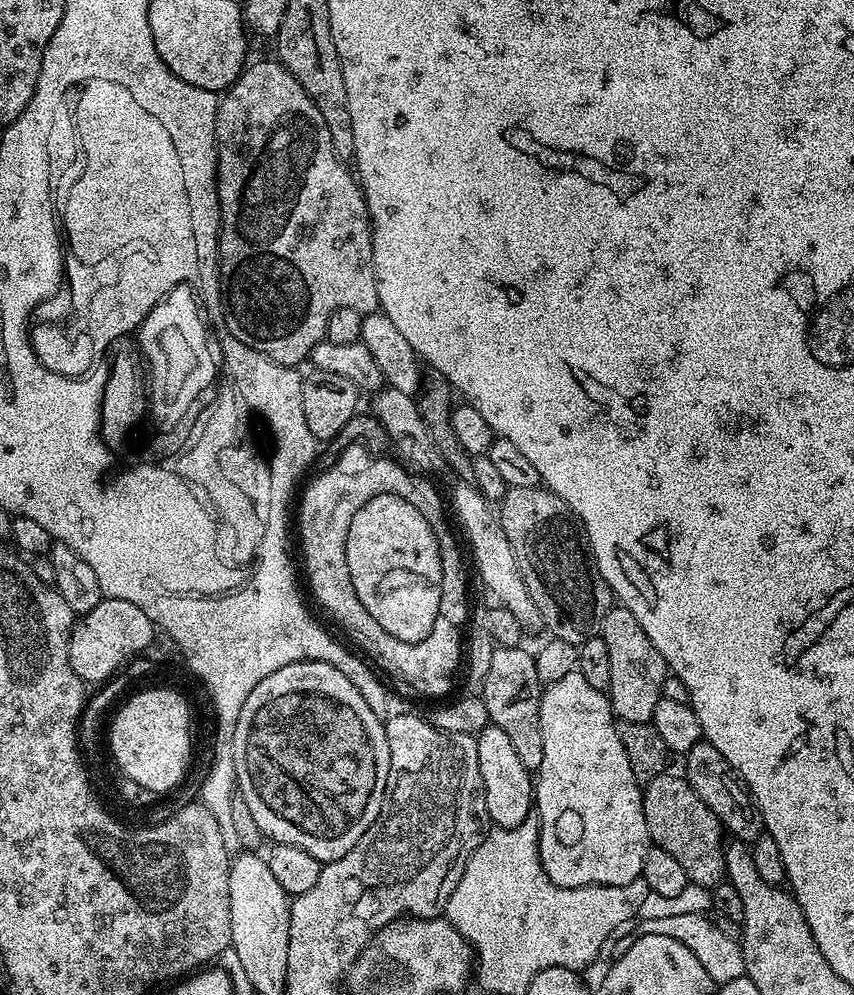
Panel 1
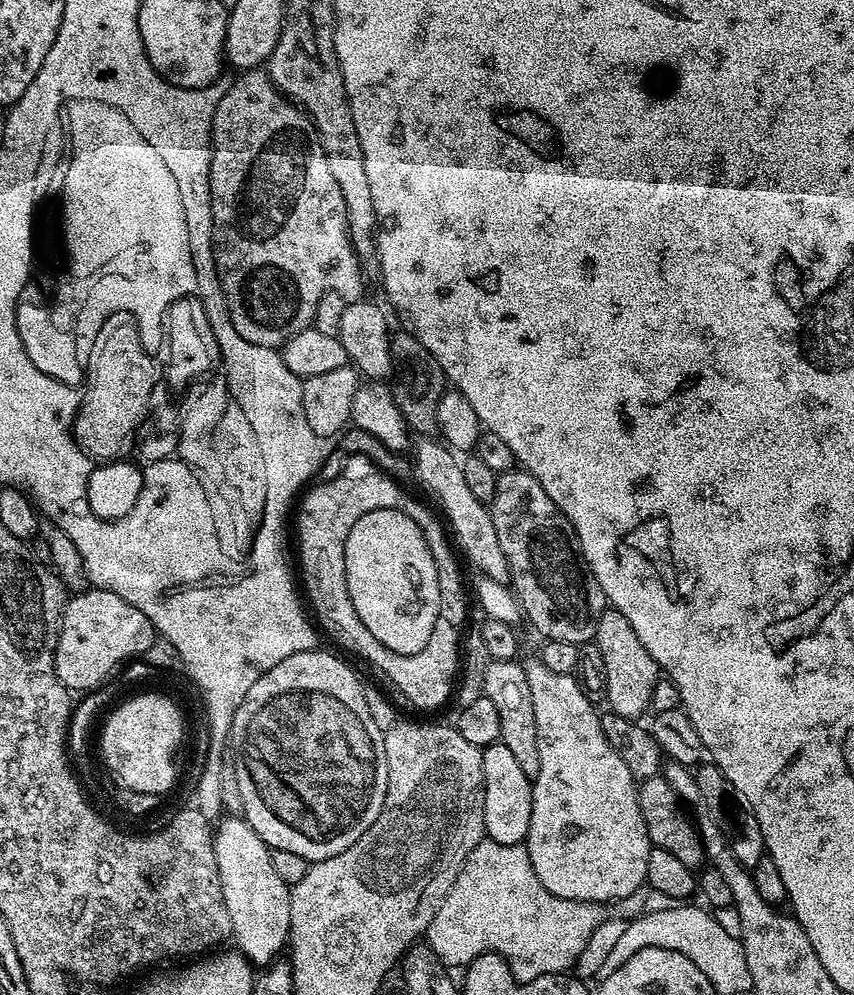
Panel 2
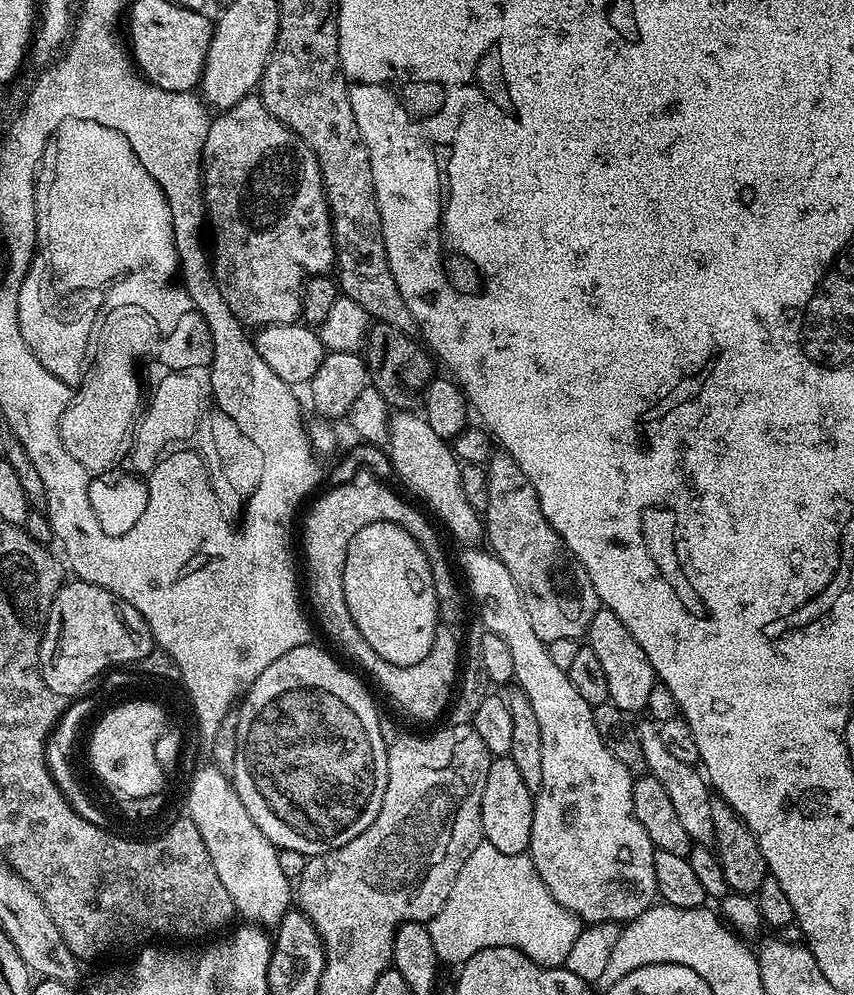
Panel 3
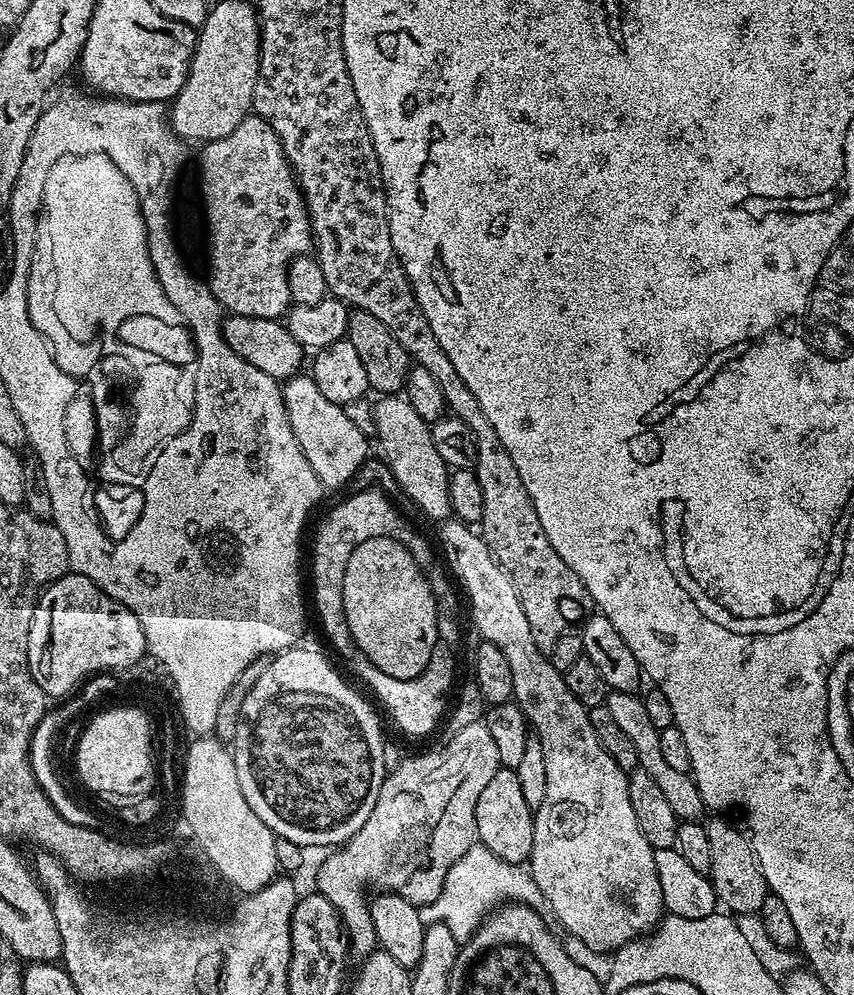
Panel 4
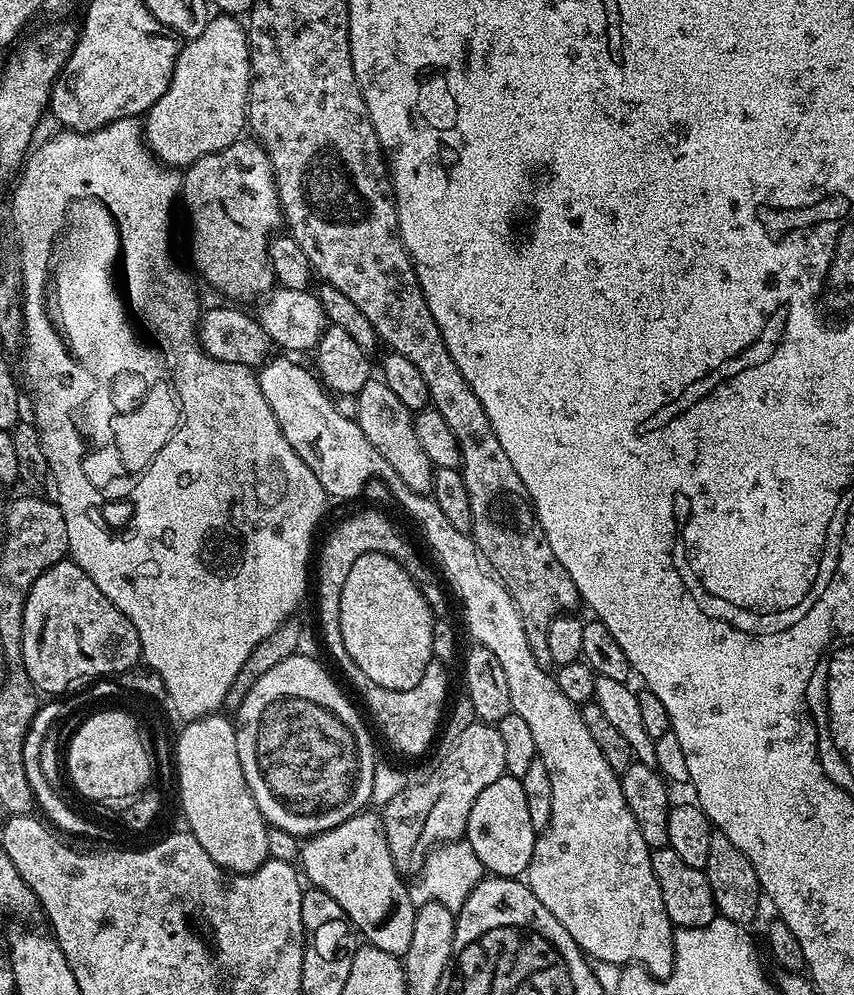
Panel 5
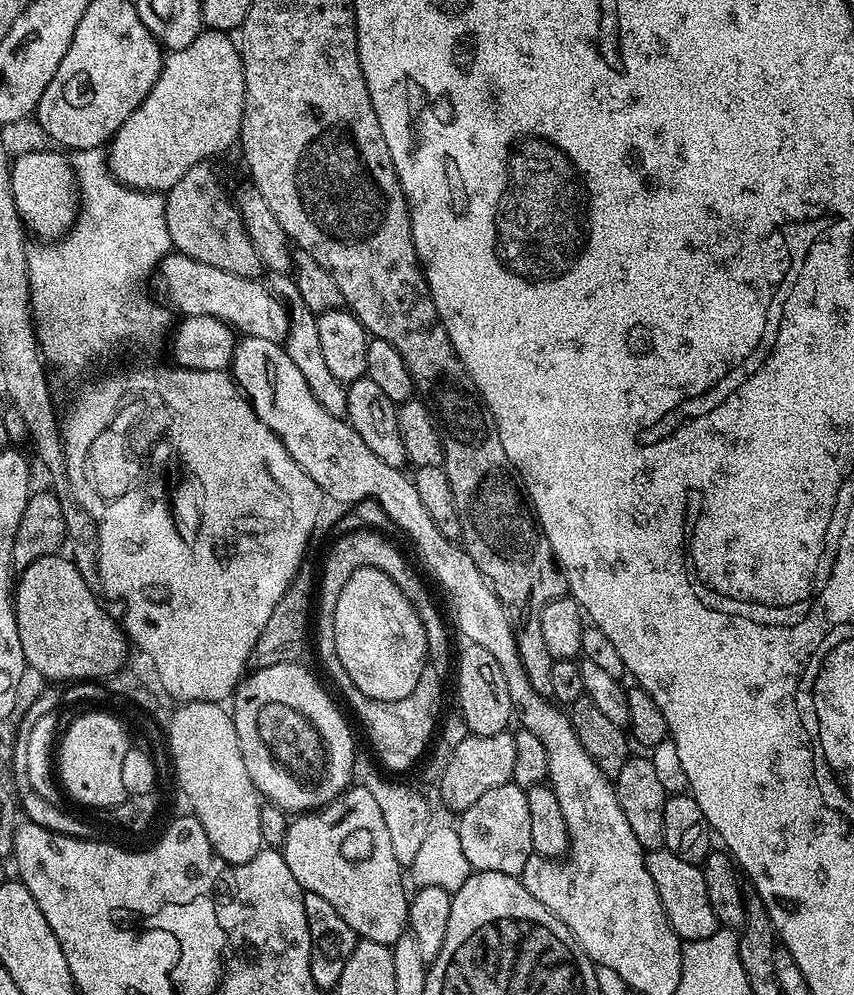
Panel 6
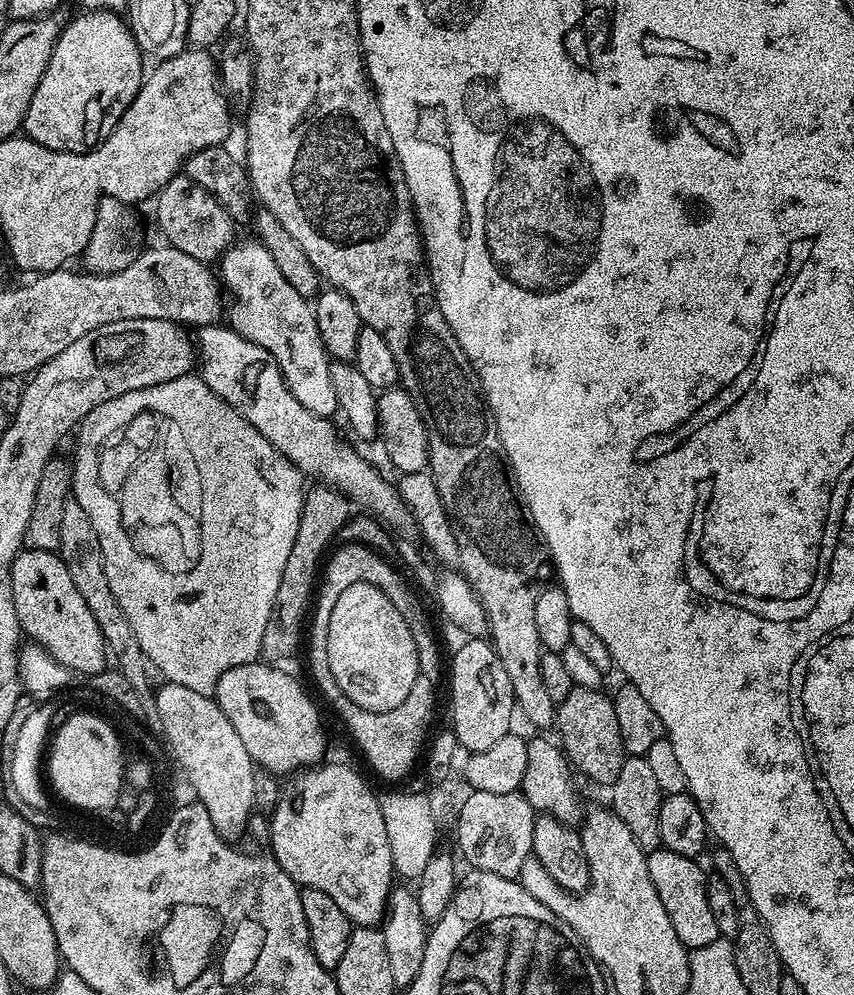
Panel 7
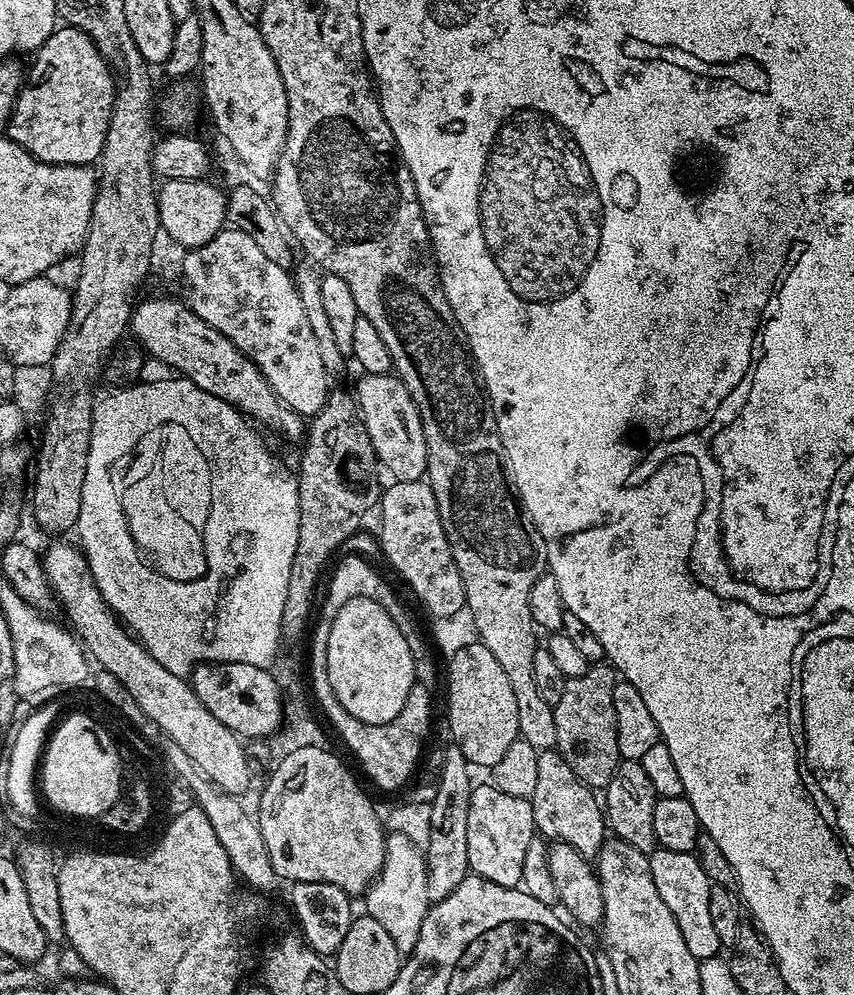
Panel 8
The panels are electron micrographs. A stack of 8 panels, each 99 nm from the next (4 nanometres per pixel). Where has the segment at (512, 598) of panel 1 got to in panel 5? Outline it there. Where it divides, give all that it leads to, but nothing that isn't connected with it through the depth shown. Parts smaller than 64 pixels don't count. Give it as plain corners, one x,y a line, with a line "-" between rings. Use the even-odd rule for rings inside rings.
373,378
362,386
362,390
356,395
358,402
358,414
356,415
356,424
370,438
370,446
390,462
394,474
410,486
410,490
431,493
432,474
434,466
430,458
426,458
426,450
422,450
421,443
418,442
418,434
414,434
414,413
406,406
402,406
402,401
386,386
382,378

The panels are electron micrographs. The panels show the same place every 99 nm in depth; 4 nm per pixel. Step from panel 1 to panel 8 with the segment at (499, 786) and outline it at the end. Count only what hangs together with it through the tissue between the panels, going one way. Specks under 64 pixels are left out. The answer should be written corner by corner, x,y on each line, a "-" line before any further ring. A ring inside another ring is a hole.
492,782
477,783
473,787
466,830
466,854
468,867
475,875
498,886
517,887
522,878
522,861
526,846
530,846
535,832
531,799
514,798
514,794
498,790

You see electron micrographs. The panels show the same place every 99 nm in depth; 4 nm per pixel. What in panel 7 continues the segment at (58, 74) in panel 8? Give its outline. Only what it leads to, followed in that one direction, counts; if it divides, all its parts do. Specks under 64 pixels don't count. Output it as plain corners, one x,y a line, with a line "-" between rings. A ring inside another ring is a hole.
84,10
79,14
81,16
74,17
69,24
65,23
61,27
60,37
56,39
56,45
50,54
50,62
24,115
23,135
50,150
88,152
91,148
98,147
108,137
110,130
114,130
130,102
134,102
146,75
140,47
123,15
91,10

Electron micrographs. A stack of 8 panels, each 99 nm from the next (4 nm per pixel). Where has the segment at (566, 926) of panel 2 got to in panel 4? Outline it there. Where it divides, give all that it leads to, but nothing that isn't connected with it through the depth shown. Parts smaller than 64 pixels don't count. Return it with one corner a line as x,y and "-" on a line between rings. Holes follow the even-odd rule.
477,842
450,866
442,894
434,898
432,904
420,908
420,917
424,925
444,924
458,941
468,940
480,929
486,917
493,910
510,903
526,904
529,908
539,909
544,904
544,896
532,877
531,867
524,864
502,862
498,854
490,854
486,846

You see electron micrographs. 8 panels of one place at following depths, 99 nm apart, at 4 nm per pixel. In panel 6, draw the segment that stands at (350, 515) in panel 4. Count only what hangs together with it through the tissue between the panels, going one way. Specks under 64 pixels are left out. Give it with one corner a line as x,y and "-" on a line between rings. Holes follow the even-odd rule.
365,530
362,532
344,532
332,544
328,557
324,560
324,569
318,572
318,611
314,616
314,640
316,636
316,648
320,651
320,660
328,671
330,679
336,683
338,691
344,695
343,703
356,711
358,719
364,723
368,731
368,740
376,751
376,756
392,772
404,772
408,767
411,769
430,748
430,741
438,728
438,717
440,712
440,676
432,669
425,667
423,674
418,678
418,686
406,694
401,700
371,700
346,674
346,670
339,660
334,646
334,606
338,602
338,594
342,586
346,586
346,578
354,574
359,568
377,568
382,570
394,583
406,594
409,602
413,600
431,600
433,593
424,596
430,590
427,583
420,581
418,573
412,569
412,564
387,540
385,533
380,530
-
320,592
320,596
319,596
-
320,608
320,613
319,612
-
317,615
317,616
316,616
-
440,712
440,713
439,713
-
436,715
437,720
436,720
-
429,739
429,740
428,740

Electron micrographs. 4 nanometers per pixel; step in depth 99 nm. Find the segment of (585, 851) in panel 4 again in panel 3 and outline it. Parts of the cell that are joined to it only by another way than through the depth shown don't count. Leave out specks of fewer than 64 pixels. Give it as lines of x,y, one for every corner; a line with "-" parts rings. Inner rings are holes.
474,546
465,547
463,549
464,553
460,556
460,564
464,567
464,576
468,579
468,588
472,591
473,598
476,599
476,608
480,611
480,620
484,623
483,627
489,632
498,634
498,638
502,638
502,642
506,642
506,646
510,646
510,654
512,655
512,661
514,661
515,683
518,685
519,691
524,692
526,698
530,698
534,718
538,718
538,727
542,730
542,786
539,792
535,793
532,806
532,843
530,845
532,861
546,886
546,890
550,890
550,894
557,902
562,906
566,906
566,910
570,910
585,925
623,925
629,920
638,918
638,914
642,914
647,908
651,908
658,896
656,879
654,878
654,854
657,849
653,848
646,830
642,830
642,822
638,822
638,818
634,814
634,798
632,797
634,777
631,772
626,770
626,766
622,766
622,762
618,762
618,758
614,758
614,754
610,754
610,750
606,750
602,738
598,738
598,730
594,726
594,714
592,713
593,705
588,704
586,698
581,698
578,690
574,690
574,685
570,682
568,673
558,670
558,665
550,658
548,645
538,638
538,634
534,634
534,626
530,626
526,606
522,602
514,578
510,578
510,570
506,570
506,566
491,551
485,550
485,552
482,552
478,549

